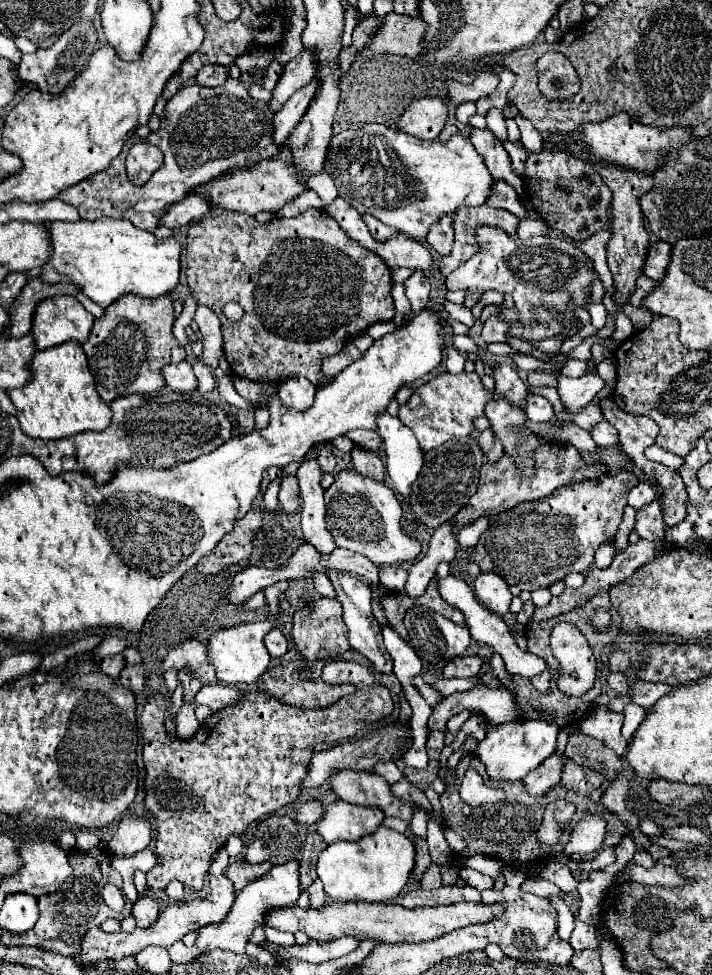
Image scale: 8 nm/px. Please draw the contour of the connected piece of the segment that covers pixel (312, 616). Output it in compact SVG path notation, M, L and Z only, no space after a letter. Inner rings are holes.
M319 598L303 608L299 608L293 616L293 642L297 644L301 656L307 662L315 660L329 660L331 656L327 652L346 652L351 644L347 640L347 626L341 618L341 604L333 598Z

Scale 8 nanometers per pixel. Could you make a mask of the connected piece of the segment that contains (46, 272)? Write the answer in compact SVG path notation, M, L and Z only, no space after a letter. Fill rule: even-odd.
M101 218L95 222L51 222L53 258L43 266L41 278L49 284L73 282L83 288L93 302L107 308L125 294L159 298L179 286L181 242L175 238L155 238L155 234L135 228L127 220Z

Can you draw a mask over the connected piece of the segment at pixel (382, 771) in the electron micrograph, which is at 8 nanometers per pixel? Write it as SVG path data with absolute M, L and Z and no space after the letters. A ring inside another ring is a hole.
M379 762L379 764L375 766L375 772L377 772L379 776L383 776L389 784L395 784L395 782L399 782L399 780L403 778L403 772L397 768L395 762Z

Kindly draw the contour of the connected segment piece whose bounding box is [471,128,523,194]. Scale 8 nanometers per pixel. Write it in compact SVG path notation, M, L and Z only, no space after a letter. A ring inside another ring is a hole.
M473 128L471 130L471 142L473 142L475 150L483 156L483 160L485 160L491 176L497 178L497 180L505 180L519 194L523 194L523 180L511 170L509 154L503 148L503 144L495 138L495 134L489 128L485 128L485 130Z

